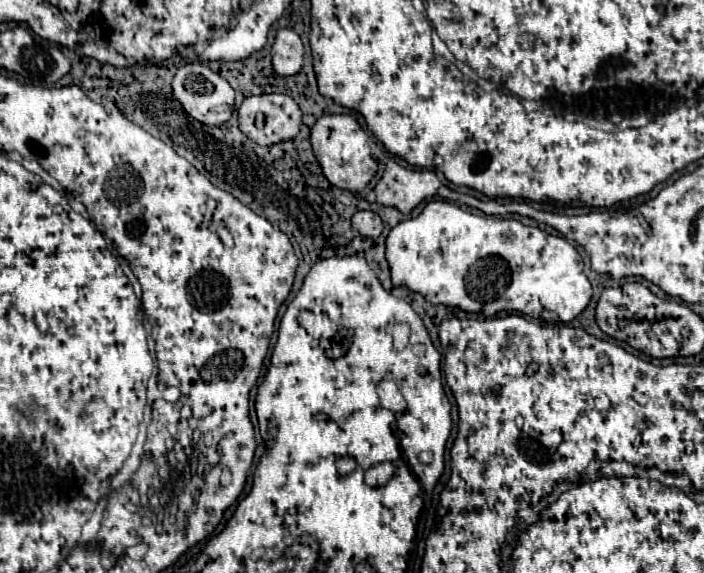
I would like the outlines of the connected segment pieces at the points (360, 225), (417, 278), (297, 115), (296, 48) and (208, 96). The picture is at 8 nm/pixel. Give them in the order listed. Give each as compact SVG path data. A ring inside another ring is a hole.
M358 211L354 217L356 217L356 231L364 237L377 238L384 229L382 219L372 211Z
M430 201L418 217L392 227L386 237L386 259L394 285L420 293L432 305L458 307L486 317L500 311L518 311L538 319L542 311L554 311L562 323L570 323L586 309L592 297L592 285L584 275L582 257L564 237L522 225L516 219L474 215L448 201Z
M264 93L256 97L246 97L238 109L238 121L244 135L248 135L258 145L274 145L280 141L290 141L298 135L302 125L302 111L290 95Z
M280 29L272 45L272 67L278 75L296 75L304 63L302 39L292 29Z
M186 63L182 65L172 81L174 97L180 101L180 105L186 109L188 115L198 119L204 125L222 125L232 117L234 111L234 89L226 79L222 79L218 73L208 69L202 63Z

